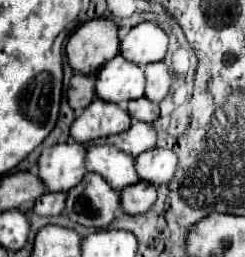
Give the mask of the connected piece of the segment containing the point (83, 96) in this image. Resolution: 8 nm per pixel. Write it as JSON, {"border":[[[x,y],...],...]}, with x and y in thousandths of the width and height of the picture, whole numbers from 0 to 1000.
{"border":[[[302,284],[278,331],[278,401],[294,424],[327,432],[367,409],[392,377],[392,315],[384,300],[343,300],[343,284]]]}

